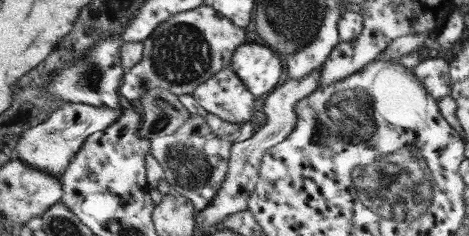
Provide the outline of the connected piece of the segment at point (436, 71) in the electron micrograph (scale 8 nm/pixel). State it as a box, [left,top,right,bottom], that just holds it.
[413,55,452,101]

